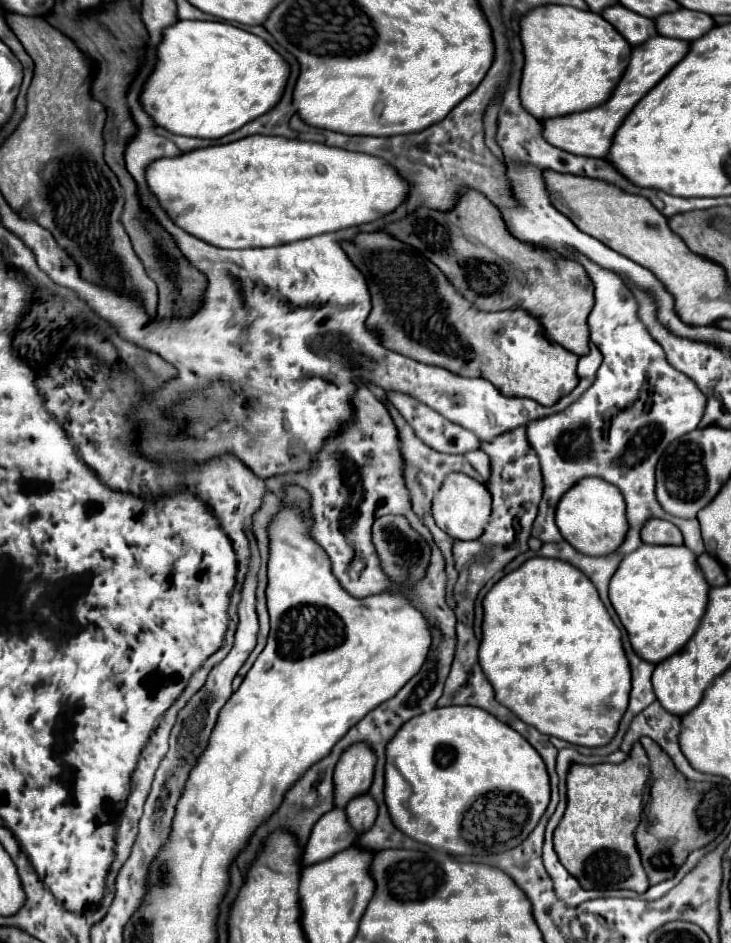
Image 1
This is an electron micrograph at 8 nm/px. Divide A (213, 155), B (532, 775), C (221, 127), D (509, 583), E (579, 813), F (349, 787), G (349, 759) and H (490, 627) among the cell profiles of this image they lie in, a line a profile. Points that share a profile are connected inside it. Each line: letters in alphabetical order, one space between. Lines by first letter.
A
B
C
D H
E
F G

